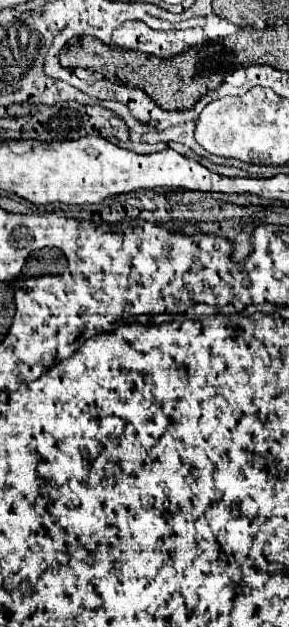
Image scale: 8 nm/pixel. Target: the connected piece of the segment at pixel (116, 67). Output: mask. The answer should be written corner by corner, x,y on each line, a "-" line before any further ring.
82,36
70,40
60,52
60,66
66,68
86,68
100,72
106,80
114,84
124,84
130,88
144,90
162,110
188,110
192,108
208,90
214,90
224,78
236,70
234,54
218,44
210,42
204,48
190,48
174,58
158,58
152,54
136,52
136,50
120,50
102,44
92,36

